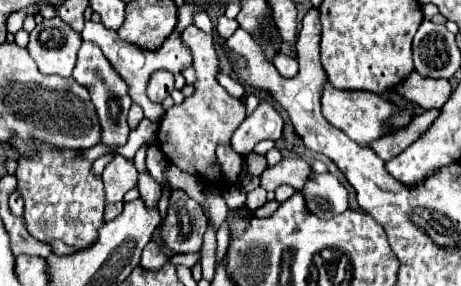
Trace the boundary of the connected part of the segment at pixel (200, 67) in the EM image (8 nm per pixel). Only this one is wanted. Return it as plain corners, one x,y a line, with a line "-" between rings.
192,24
183,30
183,40
193,52
193,68
197,72
195,94
191,98
185,98
181,106
171,106
167,110
163,122
159,124
157,140
171,164
181,168
183,172
205,178
205,182
209,184
223,184
225,178
221,176
215,148
219,144
229,144
233,130
245,120
245,104
229,96
227,90
215,80
215,74
219,72
219,60
213,48
213,38

